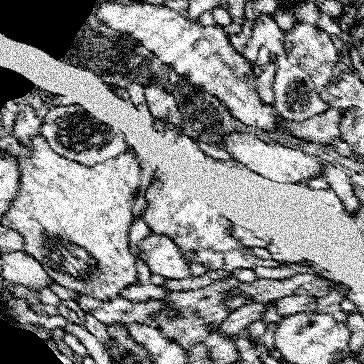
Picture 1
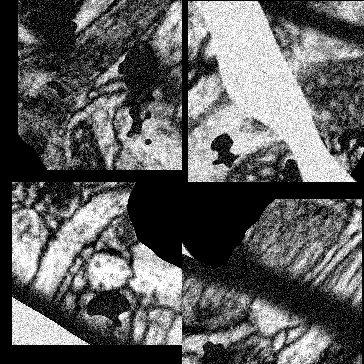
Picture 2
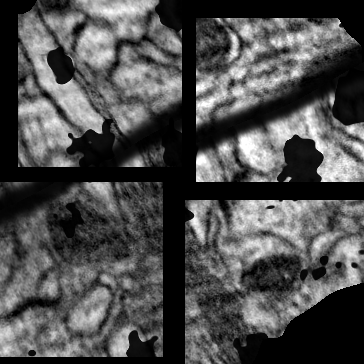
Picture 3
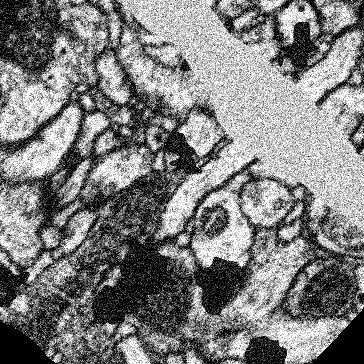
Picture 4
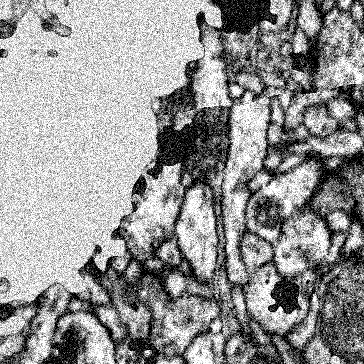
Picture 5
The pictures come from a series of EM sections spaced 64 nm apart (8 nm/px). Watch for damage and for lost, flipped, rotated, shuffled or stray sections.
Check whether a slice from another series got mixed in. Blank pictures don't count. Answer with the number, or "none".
none

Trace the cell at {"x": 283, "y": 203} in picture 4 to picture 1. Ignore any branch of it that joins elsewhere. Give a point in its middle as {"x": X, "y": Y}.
{"x": 310, "y": 53}

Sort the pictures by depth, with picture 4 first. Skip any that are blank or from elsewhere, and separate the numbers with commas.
4, 3, 2, 5, 1

